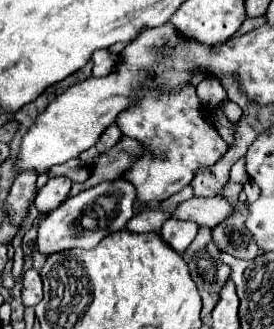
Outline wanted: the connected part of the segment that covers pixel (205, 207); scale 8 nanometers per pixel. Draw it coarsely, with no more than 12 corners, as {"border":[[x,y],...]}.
{"border":[[192,197],[174,217],[214,229],[234,207],[222,197]]}

